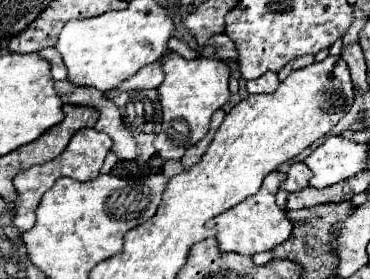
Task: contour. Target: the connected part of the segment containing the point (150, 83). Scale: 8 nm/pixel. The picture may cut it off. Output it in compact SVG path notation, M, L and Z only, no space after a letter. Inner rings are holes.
M160 62L148 64L146 68L138 70L138 74L130 76L128 80L124 80L120 86L116 86L116 92L130 92L130 90L150 90L156 88L162 82L162 70L160 70Z

